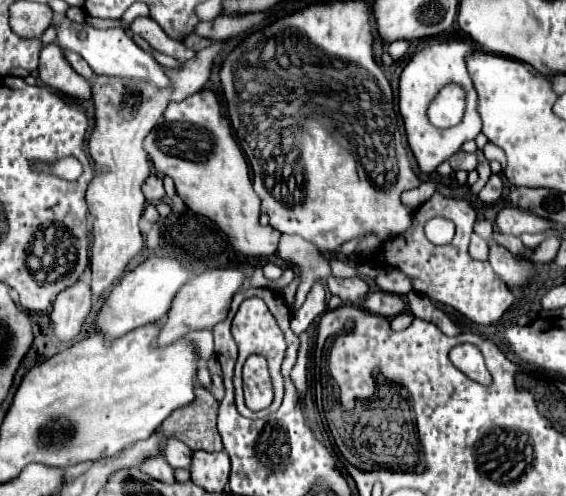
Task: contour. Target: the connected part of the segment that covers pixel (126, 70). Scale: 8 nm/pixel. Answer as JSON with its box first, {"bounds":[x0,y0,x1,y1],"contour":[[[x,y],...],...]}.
{"bounds":[51,17,169,87],"contour":[[[53,17],[51,25],[57,31],[57,43],[61,45],[61,49],[67,51],[75,51],[79,53],[89,67],[93,69],[93,73],[97,75],[113,75],[113,77],[133,77],[133,79],[147,79],[157,87],[167,87],[169,79],[163,71],[163,67],[141,47],[135,45],[135,41],[121,29],[121,27],[109,27],[109,29],[95,29],[87,23],[75,23],[67,17]]]}

